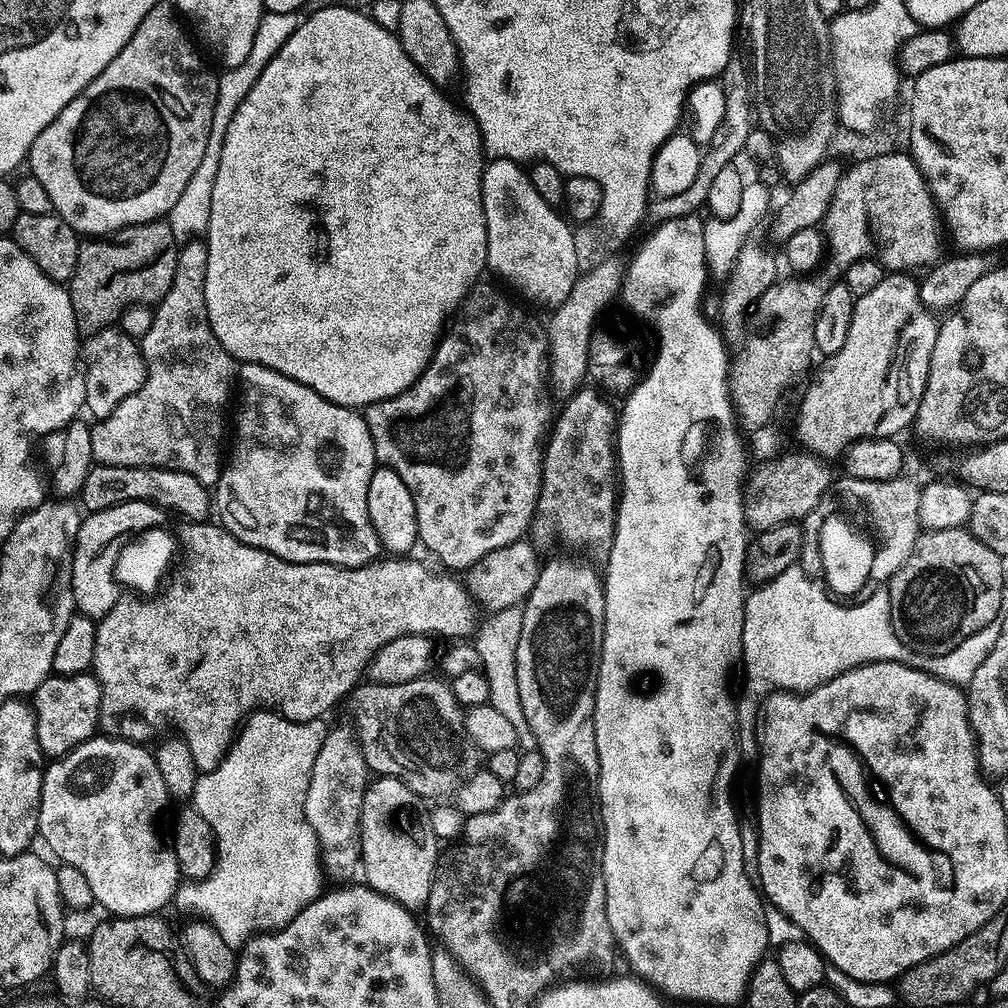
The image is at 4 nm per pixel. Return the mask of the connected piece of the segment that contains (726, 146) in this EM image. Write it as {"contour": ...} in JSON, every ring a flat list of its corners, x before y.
{"contour":[[734,56,729,60,726,67,721,72,719,84,724,92,724,100,726,100,724,117,720,126,713,136,713,142,707,147,702,154,701,165,698,170,698,176,694,179,694,183,688,189,680,194,676,194,670,198,657,199,650,208,651,215,655,215,655,219,672,219,674,217,682,217,697,213,707,203,710,187,719,171,728,165,731,165,739,153,742,154,745,149,747,138,753,129,752,114,750,112,750,76,746,74,744,62,739,56]]}

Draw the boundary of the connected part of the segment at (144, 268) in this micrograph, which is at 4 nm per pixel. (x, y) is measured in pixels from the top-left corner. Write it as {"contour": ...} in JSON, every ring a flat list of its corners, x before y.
{"contour":[[161,218,159,220,151,220,145,224,132,224,128,228,122,228,115,233,111,238,92,238,87,242,81,243,78,250,78,266,74,266,74,274,71,280,67,281,66,287,68,290,68,297,74,306,74,318,76,319,76,330,81,337,87,338,98,334,98,330,103,328,111,328,119,321,127,306,134,303,142,303,144,305,155,305,166,294,166,290,170,290,170,282,174,282,174,266,178,262,178,254,180,249,174,230,170,230,167,219]]}

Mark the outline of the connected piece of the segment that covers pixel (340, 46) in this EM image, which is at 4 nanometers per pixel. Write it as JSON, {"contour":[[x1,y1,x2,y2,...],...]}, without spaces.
{"contour":[[320,8,309,20,301,19,292,37,270,58,226,130,222,162,218,162,218,178,214,178,214,198,210,198,206,310,218,342,233,360,278,370,278,374,310,386,322,398,357,410,402,394,424,373,450,317,481,279,480,271,485,271,488,263,482,206,486,153,480,143,480,128,471,117,464,118,440,92,438,85,402,50,396,32,388,32,371,15,363,16,352,8]]}

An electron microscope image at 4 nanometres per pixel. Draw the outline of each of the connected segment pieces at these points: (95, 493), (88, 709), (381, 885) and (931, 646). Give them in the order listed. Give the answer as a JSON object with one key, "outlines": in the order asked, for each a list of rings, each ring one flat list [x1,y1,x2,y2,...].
{"outlines":[[[96,464,92,467,90,474,86,474,86,482,82,482,78,500,85,513,106,510,122,502,146,502,153,504,155,508,164,509,168,514,177,512,178,515,185,516,183,519,188,522,207,521,214,508,214,500,209,489,204,488,196,478,190,478,190,474,169,468,109,464]],[[79,672,77,676,51,675,34,693,36,725,40,751,48,758,59,758,97,735,100,726,102,690,95,675]],[[381,775,369,783,360,811,360,858,362,876,368,887,394,898,403,908,423,909,437,878,438,839,426,816,420,813,421,801,398,778]],[[967,527,963,528,947,528,946,530,934,530,933,528,921,531,920,537,914,542,914,550,910,554,910,558,906,558,906,562,887,581,886,591,893,609,904,611,904,616,908,619,908,624,912,627,912,632,916,635,916,640,921,644,921,649,927,650,932,654,941,652,949,652,954,650,954,646,958,646,958,642,962,642,966,638,970,638,970,634,978,634,978,630,982,630,982,626,990,626,990,622,994,622,1001,615,1000,607,1002,606,1002,592,1006,585,1004,579,1005,561,995,552,990,550,990,546,983,544,978,537]]]}

